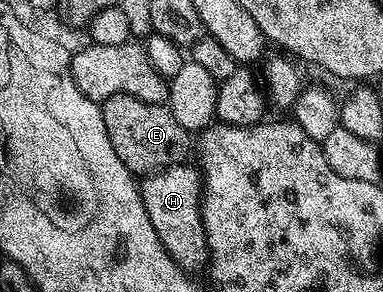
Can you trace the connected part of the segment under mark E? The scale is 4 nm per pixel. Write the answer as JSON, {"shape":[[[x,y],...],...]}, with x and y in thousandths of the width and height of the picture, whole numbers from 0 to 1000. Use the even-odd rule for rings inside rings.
{"shape":[[[295,322],[295,336],[266,346],[264,366],[274,445],[285,459],[285,486],[295,486],[295,514],[305,514],[305,541],[316,541],[355,606],[381,610],[491,545],[493,455],[462,404],[452,404],[433,356],[368,349],[368,336],[347,336],[337,322]]]}

